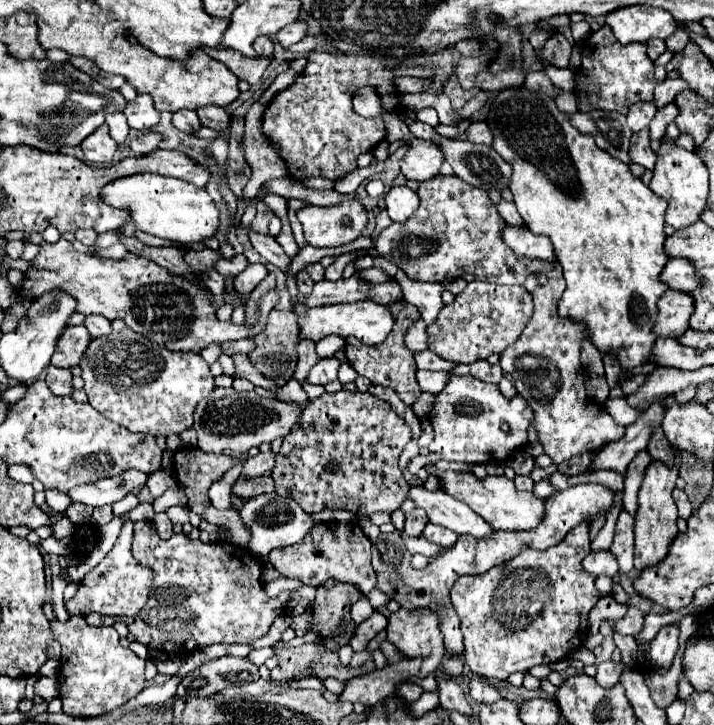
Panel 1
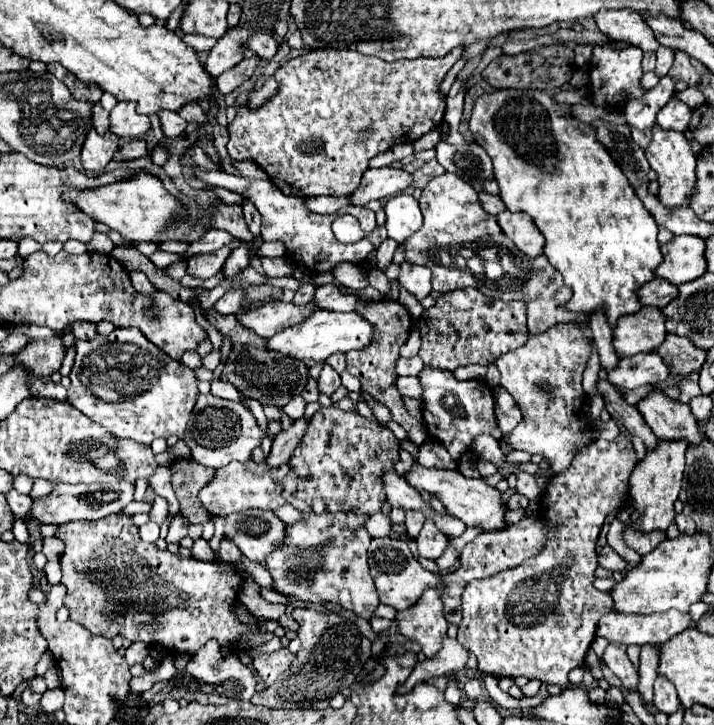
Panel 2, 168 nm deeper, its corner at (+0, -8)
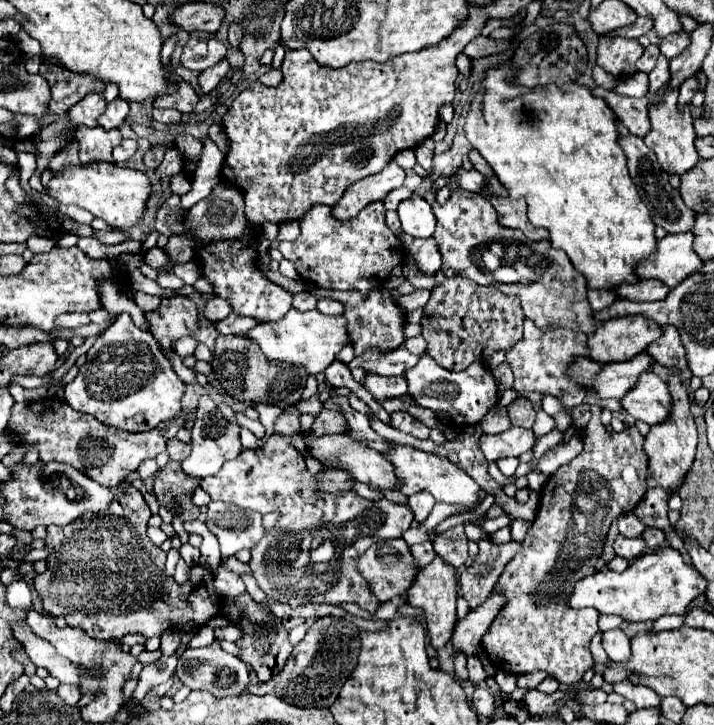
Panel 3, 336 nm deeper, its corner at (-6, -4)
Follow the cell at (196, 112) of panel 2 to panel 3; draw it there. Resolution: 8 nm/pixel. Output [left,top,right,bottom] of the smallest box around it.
[154,81,200,113]

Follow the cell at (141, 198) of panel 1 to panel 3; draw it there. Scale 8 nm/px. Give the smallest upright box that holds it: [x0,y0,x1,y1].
[50,163,152,229]

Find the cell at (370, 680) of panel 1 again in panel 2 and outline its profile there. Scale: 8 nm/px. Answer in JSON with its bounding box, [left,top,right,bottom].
[402,639,468,693]

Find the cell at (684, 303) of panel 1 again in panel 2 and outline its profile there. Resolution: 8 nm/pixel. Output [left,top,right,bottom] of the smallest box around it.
[612,307,666,359]

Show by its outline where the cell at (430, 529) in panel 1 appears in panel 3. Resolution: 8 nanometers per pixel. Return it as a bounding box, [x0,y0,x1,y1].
[412,541,436,567]

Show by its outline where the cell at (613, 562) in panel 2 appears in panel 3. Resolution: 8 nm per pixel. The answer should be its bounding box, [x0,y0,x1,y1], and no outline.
[614,535,646,561]

